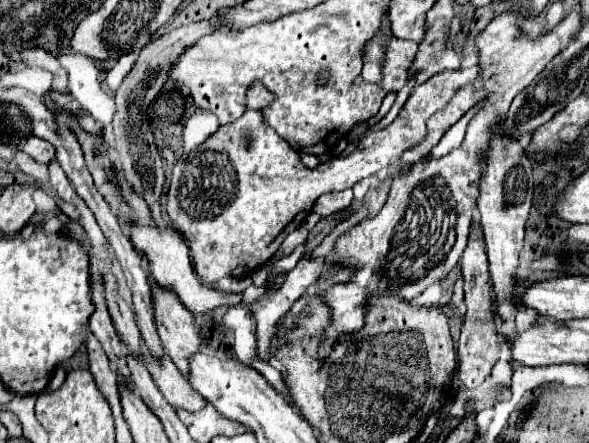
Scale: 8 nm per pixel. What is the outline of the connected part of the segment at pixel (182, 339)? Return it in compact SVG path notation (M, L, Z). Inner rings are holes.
M148 272L148 284L152 290L154 320L164 352L174 360L174 364L180 368L182 374L188 374L188 358L194 352L198 352L202 334L194 326L192 314L182 308L184 304L180 304L180 300L176 300L172 292L164 292L164 288L156 288L150 272Z

